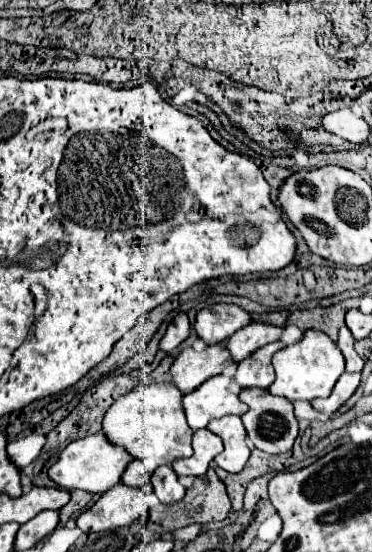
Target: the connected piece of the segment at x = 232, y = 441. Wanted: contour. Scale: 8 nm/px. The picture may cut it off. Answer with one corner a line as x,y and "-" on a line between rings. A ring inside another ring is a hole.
224,416
224,418
212,420
208,424
208,430
220,436
224,442
224,450
214,458
214,462
226,472
232,472
232,474
240,472
246,466
250,456
246,430
240,416

